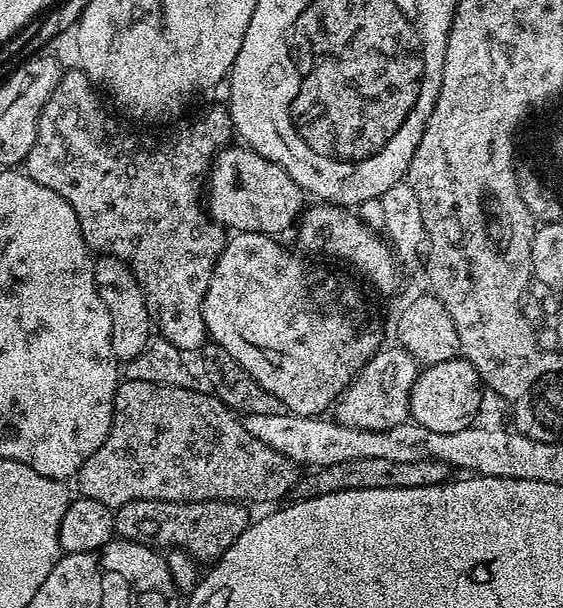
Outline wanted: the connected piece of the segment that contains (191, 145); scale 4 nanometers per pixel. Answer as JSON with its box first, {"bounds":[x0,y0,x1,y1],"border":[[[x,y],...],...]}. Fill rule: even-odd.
{"bounds":[25,69,233,352],"border":[[[68,69],[64,73],[57,86],[53,88],[53,92],[37,120],[37,140],[33,140],[33,148],[29,152],[25,163],[25,172],[30,178],[37,180],[37,184],[45,184],[45,188],[53,188],[53,192],[57,192],[57,196],[61,196],[70,204],[77,216],[77,224],[81,224],[81,236],[91,251],[99,256],[119,258],[129,267],[141,288],[141,292],[145,296],[145,304],[147,305],[147,311],[151,313],[154,329],[165,340],[169,340],[169,344],[173,344],[178,350],[190,352],[190,350],[196,349],[195,351],[198,351],[209,338],[205,328],[205,320],[203,319],[205,292],[209,288],[209,280],[213,276],[213,268],[217,264],[217,260],[221,256],[229,237],[228,231],[211,219],[211,215],[205,205],[204,194],[205,179],[208,177],[215,155],[224,146],[228,145],[233,138],[230,109],[226,105],[211,106],[204,114],[197,115],[192,122],[187,122],[184,126],[177,127],[176,130],[167,130],[164,134],[138,134],[135,130],[127,131],[113,115],[102,114],[95,107],[95,94],[97,94],[96,87],[92,85],[90,79],[86,77],[81,69]]]}

